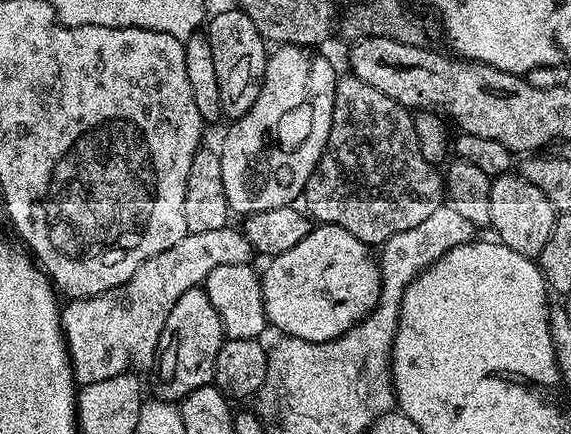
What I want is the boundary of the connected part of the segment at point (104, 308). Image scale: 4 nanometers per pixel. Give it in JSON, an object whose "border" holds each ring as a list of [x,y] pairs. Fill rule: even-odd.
{"border":[[[237,227],[207,230],[204,234],[187,232],[176,246],[148,258],[128,282],[87,300],[71,299],[61,313],[75,381],[79,385],[104,382],[104,378],[116,378],[116,374],[134,372],[149,364],[151,367],[158,355],[164,322],[168,322],[168,314],[172,314],[180,294],[205,285],[216,266],[248,264],[255,256],[253,246]]]}

